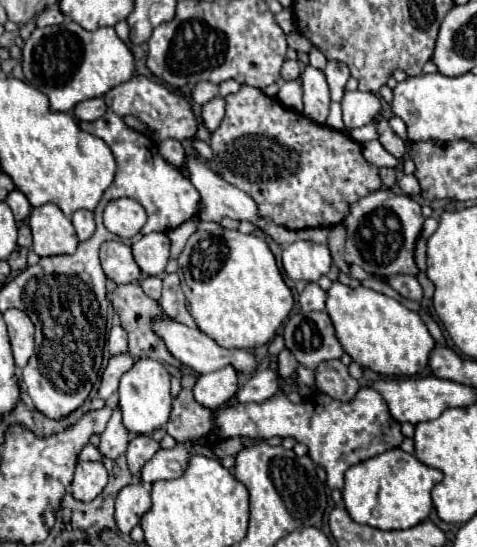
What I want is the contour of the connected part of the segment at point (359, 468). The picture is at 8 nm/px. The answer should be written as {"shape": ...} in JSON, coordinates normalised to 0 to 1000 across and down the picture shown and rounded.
{"shape":[[[822,819],[738,852],[725,863],[717,910],[742,954],[797,969],[847,969],[897,947],[906,932],[901,899],[922,878],[922,859],[889,852],[864,830],[851,830],[839,819]]]}

